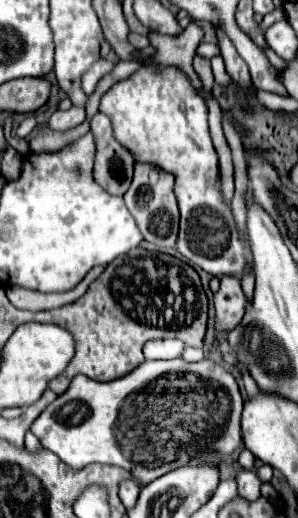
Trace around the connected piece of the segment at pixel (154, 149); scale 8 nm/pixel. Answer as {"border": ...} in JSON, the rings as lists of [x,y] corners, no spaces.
{"border":[[[159,66],[159,68],[139,68],[139,70],[137,70],[135,74],[131,74],[127,80],[117,82],[113,88],[109,88],[109,90],[105,92],[105,96],[101,98],[99,110],[101,110],[101,112],[107,112],[107,116],[111,116],[115,138],[117,138],[125,148],[131,148],[131,152],[135,152],[135,160],[137,160],[137,162],[153,162],[153,164],[165,168],[167,172],[173,172],[173,174],[175,174],[175,196],[177,196],[179,210],[181,210],[181,228],[179,228],[179,236],[177,236],[177,252],[183,254],[189,262],[197,264],[199,268],[203,268],[205,272],[209,272],[211,276],[217,276],[217,278],[221,278],[221,276],[243,276],[245,272],[253,272],[253,260],[251,260],[249,242],[247,242],[247,238],[239,238],[239,230],[237,230],[233,212],[231,212],[231,208],[225,204],[223,194],[221,194],[219,158],[217,158],[217,152],[215,152],[215,148],[213,148],[213,142],[211,142],[211,136],[209,136],[209,128],[207,128],[207,106],[205,106],[205,100],[193,90],[193,86],[191,86],[191,82],[187,80],[187,76],[185,76],[183,72],[179,72],[177,68],[167,68],[167,66]]]}

